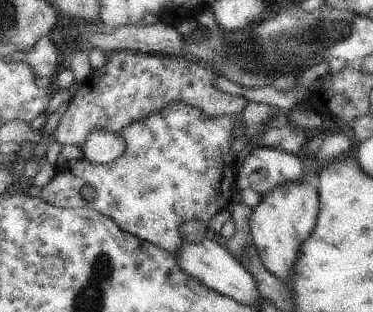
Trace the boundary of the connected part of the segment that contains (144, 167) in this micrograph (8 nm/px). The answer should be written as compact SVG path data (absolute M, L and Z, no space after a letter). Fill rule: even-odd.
M177 101L165 105L159 113L151 113L141 121L133 121L121 131L120 136L126 141L125 153L108 164L91 163L81 157L77 162L58 167L53 179L41 189L41 199L59 208L93 208L112 219L126 232L139 239L150 241L157 247L175 253L181 247L183 238L180 227L188 221L196 220L202 227L208 227L209 221L219 211L231 205L237 190L237 153L231 154L231 145L237 140L235 129L237 121L229 116L207 117L201 109ZM89 185L97 191L93 201L87 201L81 195L81 189Z

